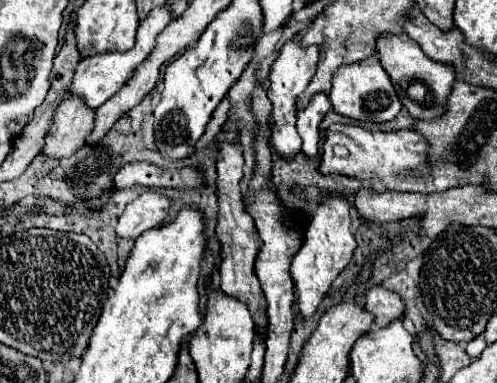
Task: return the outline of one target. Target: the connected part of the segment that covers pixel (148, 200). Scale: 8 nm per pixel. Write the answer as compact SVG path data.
M154 190L144 192L140 198L130 202L116 224L116 234L120 238L136 240L146 230L156 228L164 222L170 208L170 200Z

